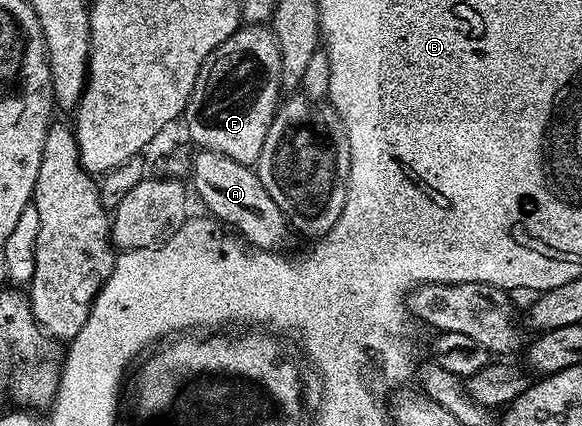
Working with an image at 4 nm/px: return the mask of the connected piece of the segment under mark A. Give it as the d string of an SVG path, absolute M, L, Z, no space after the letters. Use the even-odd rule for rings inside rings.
M196 151L189 164L189 179L199 195L199 200L208 208L210 215L228 229L234 230L250 247L266 252L279 252L293 237L293 229L287 223L287 216L269 198L269 190L261 186L258 171L250 164L233 162L223 154Z

